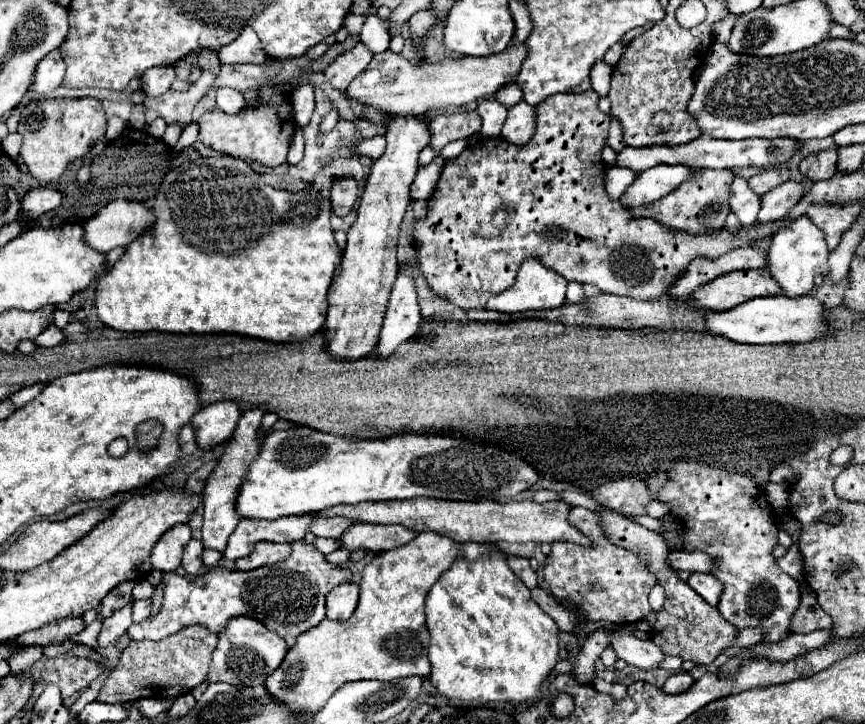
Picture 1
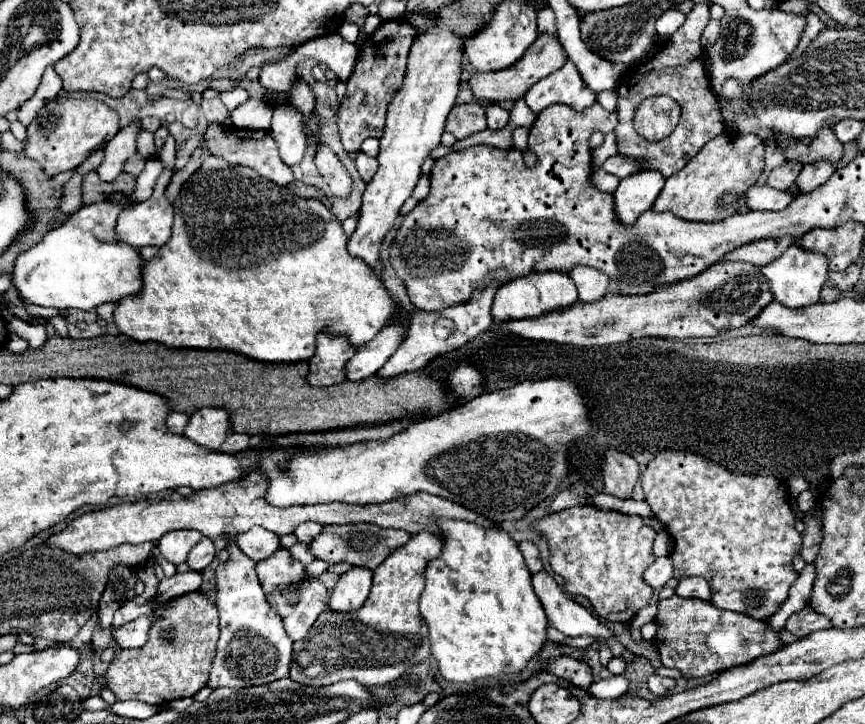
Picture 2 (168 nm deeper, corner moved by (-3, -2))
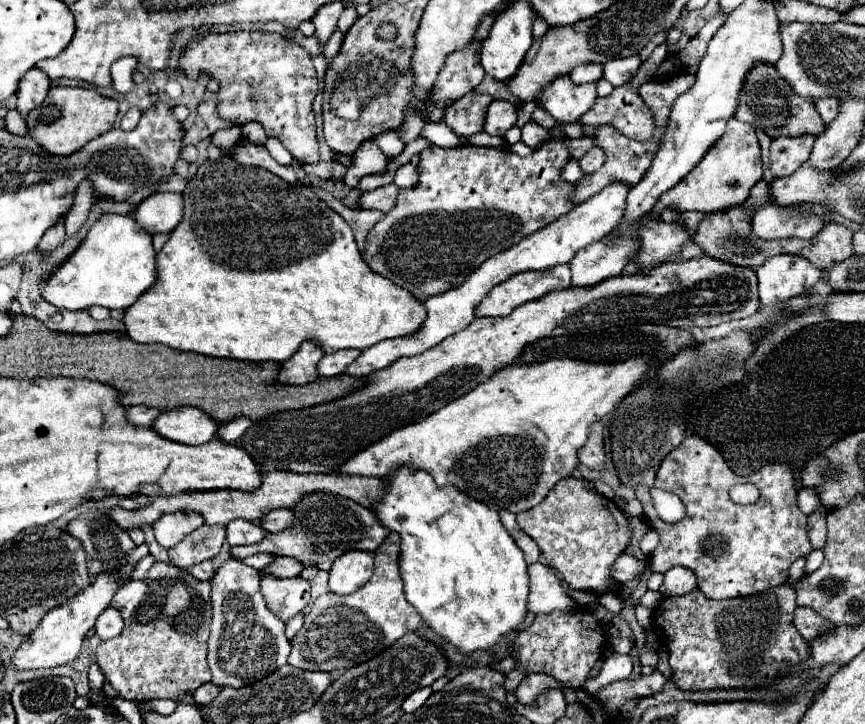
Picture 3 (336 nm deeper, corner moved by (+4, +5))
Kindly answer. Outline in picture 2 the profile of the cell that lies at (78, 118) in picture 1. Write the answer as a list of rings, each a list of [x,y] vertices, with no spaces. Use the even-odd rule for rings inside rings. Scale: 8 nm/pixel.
[[[58,99],[44,105],[28,125],[24,153],[51,176],[78,167],[96,149],[104,147],[120,129],[118,115],[98,99]]]

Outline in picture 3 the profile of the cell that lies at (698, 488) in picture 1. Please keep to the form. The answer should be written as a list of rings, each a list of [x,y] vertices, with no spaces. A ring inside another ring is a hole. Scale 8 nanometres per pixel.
[[[687,436],[683,440],[683,444],[677,450],[673,450],[671,454],[667,454],[667,458],[661,462],[661,468],[655,478],[655,488],[677,494],[681,498],[681,502],[685,504],[687,512],[685,512],[683,520],[679,520],[675,524],[667,524],[657,516],[657,512],[653,508],[651,490],[645,486],[635,490],[637,500],[643,504],[643,514],[651,522],[651,528],[661,536],[659,546],[651,552],[651,560],[649,560],[651,570],[667,572],[669,568],[681,564],[695,572],[699,590],[713,600],[749,596],[753,592],[765,592],[767,588],[785,584],[789,578],[789,566],[797,558],[807,558],[813,552],[813,546],[807,538],[807,514],[803,514],[797,508],[795,476],[793,476],[791,468],[785,464],[771,462],[771,464],[765,464],[763,468],[759,468],[757,472],[753,472],[751,476],[741,478],[727,466],[721,452],[715,450],[713,444],[709,444],[701,436]],[[741,482],[753,482],[761,490],[761,498],[755,504],[739,506],[739,504],[731,502],[729,488],[735,484],[741,484]]]

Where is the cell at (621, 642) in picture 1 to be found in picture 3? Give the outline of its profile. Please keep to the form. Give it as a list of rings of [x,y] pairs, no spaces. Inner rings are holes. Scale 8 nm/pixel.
[[[537,562],[529,566],[529,600],[527,610],[533,614],[549,614],[553,610],[573,610],[575,602],[569,598],[557,574]]]

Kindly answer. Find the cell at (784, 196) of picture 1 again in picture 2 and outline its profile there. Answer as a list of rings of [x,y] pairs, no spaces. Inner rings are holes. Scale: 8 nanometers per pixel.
[[[816,161],[816,165],[806,165],[796,179],[798,193],[812,193],[816,187],[826,183],[834,171],[836,169],[826,161]]]

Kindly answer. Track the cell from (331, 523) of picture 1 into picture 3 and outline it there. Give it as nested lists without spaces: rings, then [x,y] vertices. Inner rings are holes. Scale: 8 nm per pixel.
[[[285,508],[271,510],[271,512],[267,512],[267,514],[261,518],[261,526],[263,526],[263,530],[267,530],[267,532],[281,532],[283,526],[287,526],[289,522],[291,522],[291,512],[285,510]]]

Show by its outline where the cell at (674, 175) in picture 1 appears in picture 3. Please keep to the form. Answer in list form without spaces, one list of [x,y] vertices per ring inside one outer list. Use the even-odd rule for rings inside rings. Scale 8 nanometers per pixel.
[[[609,184],[599,194],[595,194],[587,202],[575,206],[571,212],[563,214],[561,218],[557,218],[549,226],[529,234],[521,242],[513,244],[511,248],[507,248],[507,250],[495,254],[493,258],[485,260],[459,288],[453,288],[453,290],[449,290],[445,294],[437,294],[437,296],[427,298],[423,302],[425,308],[427,308],[427,320],[423,322],[423,328],[419,330],[419,334],[411,334],[407,338],[395,338],[395,340],[381,340],[381,342],[369,346],[367,350],[363,350],[359,354],[357,362],[353,362],[353,364],[349,364],[345,368],[343,374],[353,376],[353,378],[367,376],[367,374],[371,374],[375,370],[383,370],[385,366],[389,366],[391,362],[395,362],[401,356],[421,354],[423,350],[433,348],[435,344],[439,344],[447,336],[465,330],[475,320],[473,308],[481,302],[481,298],[485,294],[489,294],[489,290],[495,284],[507,280],[509,276],[513,276],[517,272],[547,270],[547,268],[553,268],[557,264],[567,264],[567,262],[573,260],[573,256],[581,248],[589,246],[589,242],[595,242],[597,238],[605,238],[613,230],[613,226],[617,226],[617,222],[621,220],[621,214],[625,210],[627,192],[629,192],[629,186],[625,186],[625,184]]]

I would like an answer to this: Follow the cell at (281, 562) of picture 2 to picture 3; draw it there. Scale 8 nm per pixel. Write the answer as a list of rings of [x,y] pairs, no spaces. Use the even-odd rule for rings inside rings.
[[[263,576],[261,578],[261,592],[265,596],[267,608],[277,614],[279,620],[285,624],[305,612],[309,604],[309,592],[311,586],[307,580],[295,576],[295,578],[273,578],[273,576]]]

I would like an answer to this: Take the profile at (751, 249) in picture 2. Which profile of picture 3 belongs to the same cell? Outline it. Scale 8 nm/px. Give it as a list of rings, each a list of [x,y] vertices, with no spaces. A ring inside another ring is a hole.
[[[767,194],[765,204],[753,216],[753,232],[763,240],[813,238],[827,222],[817,214],[801,214],[795,206],[781,206]]]

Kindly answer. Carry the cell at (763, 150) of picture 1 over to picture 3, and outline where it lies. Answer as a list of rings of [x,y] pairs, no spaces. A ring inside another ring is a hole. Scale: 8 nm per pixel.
[[[593,146],[587,154],[583,154],[583,156],[579,158],[579,166],[581,166],[581,170],[583,170],[585,174],[593,174],[595,170],[601,168],[603,160],[605,160],[605,154],[601,154],[601,150],[599,150],[597,146]]]

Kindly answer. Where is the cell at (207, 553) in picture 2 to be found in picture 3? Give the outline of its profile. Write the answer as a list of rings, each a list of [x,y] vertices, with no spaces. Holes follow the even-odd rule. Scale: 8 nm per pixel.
[[[203,524],[179,544],[169,548],[169,562],[177,568],[191,568],[199,562],[211,560],[219,554],[221,546],[225,544],[225,536],[225,526]]]

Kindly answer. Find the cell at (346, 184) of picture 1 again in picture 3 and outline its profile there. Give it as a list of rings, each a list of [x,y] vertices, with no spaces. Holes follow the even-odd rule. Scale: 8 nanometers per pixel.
[[[229,32],[229,34],[197,34],[189,40],[179,58],[179,68],[185,72],[189,80],[197,80],[207,72],[209,78],[219,82],[217,92],[217,114],[219,118],[231,124],[247,124],[261,122],[267,136],[277,138],[293,158],[303,164],[315,164],[319,160],[319,146],[315,136],[315,114],[311,110],[313,98],[317,94],[317,74],[311,62],[311,56],[299,44],[287,40],[275,32]]]

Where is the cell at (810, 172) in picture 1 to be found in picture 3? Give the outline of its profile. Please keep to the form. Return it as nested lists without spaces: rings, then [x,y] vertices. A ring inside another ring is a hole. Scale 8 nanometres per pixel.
[[[755,64],[747,72],[745,84],[741,86],[739,94],[739,104],[733,116],[741,122],[753,124],[757,130],[765,132],[773,140],[779,136],[819,136],[825,130],[825,124],[821,122],[821,116],[817,114],[813,100],[795,94],[793,88],[779,76],[773,64]]]

